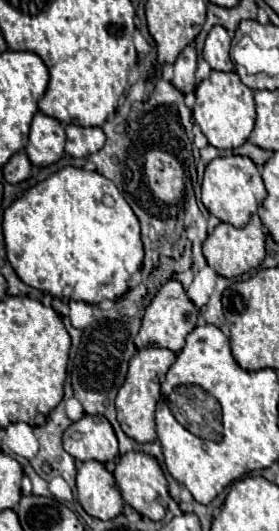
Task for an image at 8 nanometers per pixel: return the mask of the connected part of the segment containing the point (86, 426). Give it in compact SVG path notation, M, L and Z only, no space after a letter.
M84 415L80 421L72 423L66 431L64 431L64 449L80 461L100 461L100 463L108 463L114 461L118 457L118 439L114 435L114 429L110 425L110 421L102 415Z

